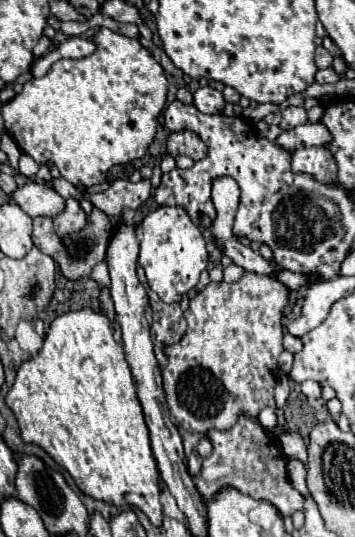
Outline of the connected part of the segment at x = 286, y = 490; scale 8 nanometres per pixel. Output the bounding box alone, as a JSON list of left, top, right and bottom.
[195,415,303,517]

